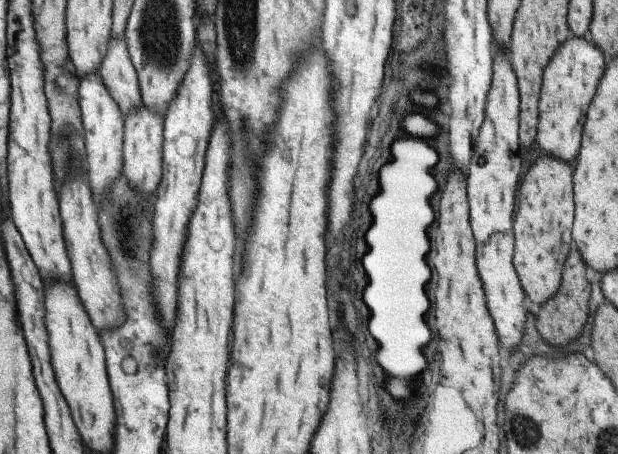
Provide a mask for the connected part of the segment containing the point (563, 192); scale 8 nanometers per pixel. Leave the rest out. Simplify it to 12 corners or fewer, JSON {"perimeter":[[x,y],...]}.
{"perimeter":[[541,156],[519,186],[512,265],[534,309],[571,250],[571,170]]}

